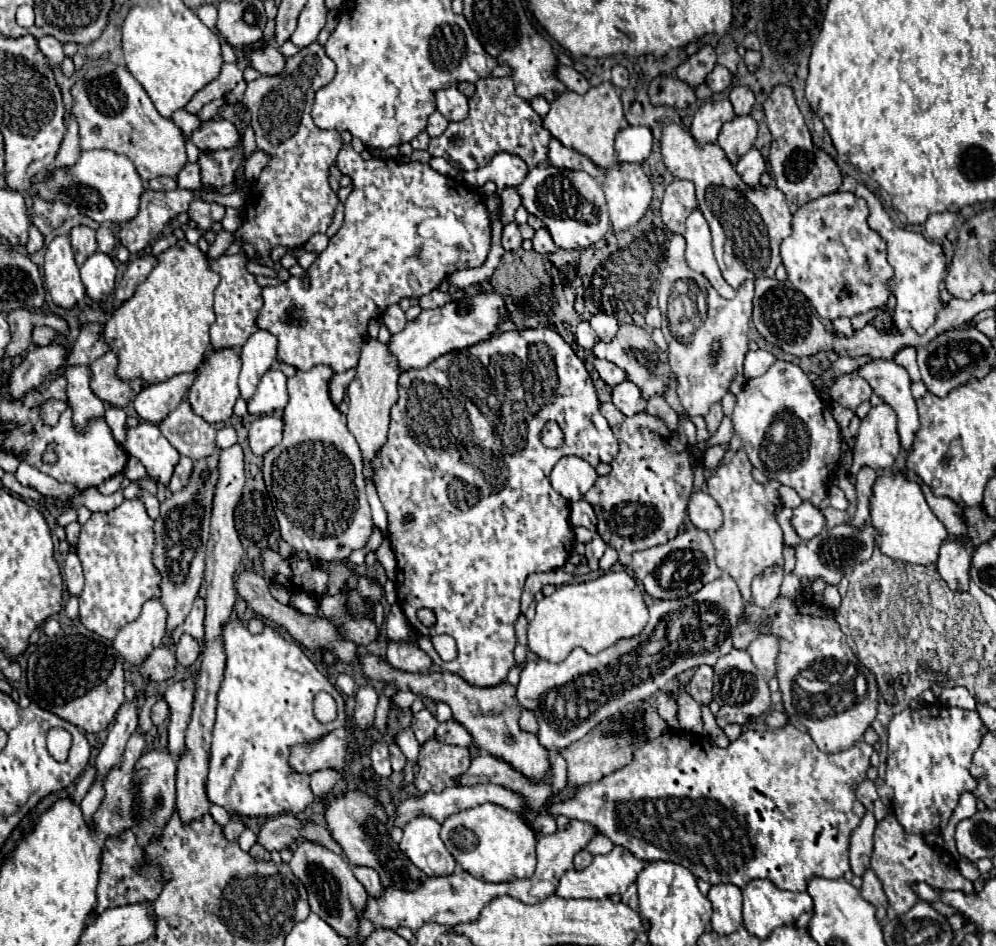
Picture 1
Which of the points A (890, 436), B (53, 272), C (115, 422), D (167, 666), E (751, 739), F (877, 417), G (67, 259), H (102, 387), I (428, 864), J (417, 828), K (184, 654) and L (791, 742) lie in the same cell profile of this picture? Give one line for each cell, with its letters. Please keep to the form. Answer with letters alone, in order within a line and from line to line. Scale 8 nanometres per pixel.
A F
B G
C
D
E L
H
I J
K

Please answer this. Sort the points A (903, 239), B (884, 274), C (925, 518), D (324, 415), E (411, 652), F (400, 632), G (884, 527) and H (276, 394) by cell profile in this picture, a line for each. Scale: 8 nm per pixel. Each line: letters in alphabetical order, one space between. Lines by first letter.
A
B
C G
D
E
F
H

